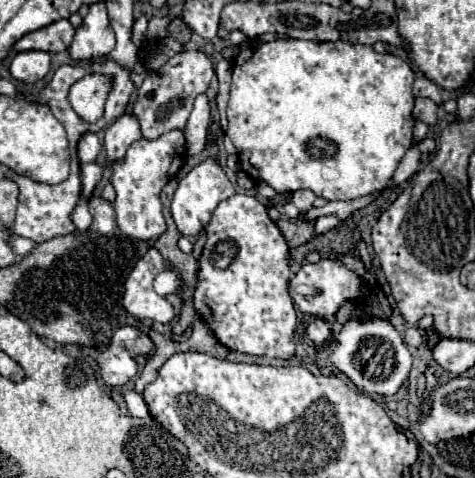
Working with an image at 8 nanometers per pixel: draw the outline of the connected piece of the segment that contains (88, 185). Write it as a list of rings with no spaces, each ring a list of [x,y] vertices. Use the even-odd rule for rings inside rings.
[[[82,163],[82,199],[90,197],[96,183],[102,177],[102,167],[98,163]]]

